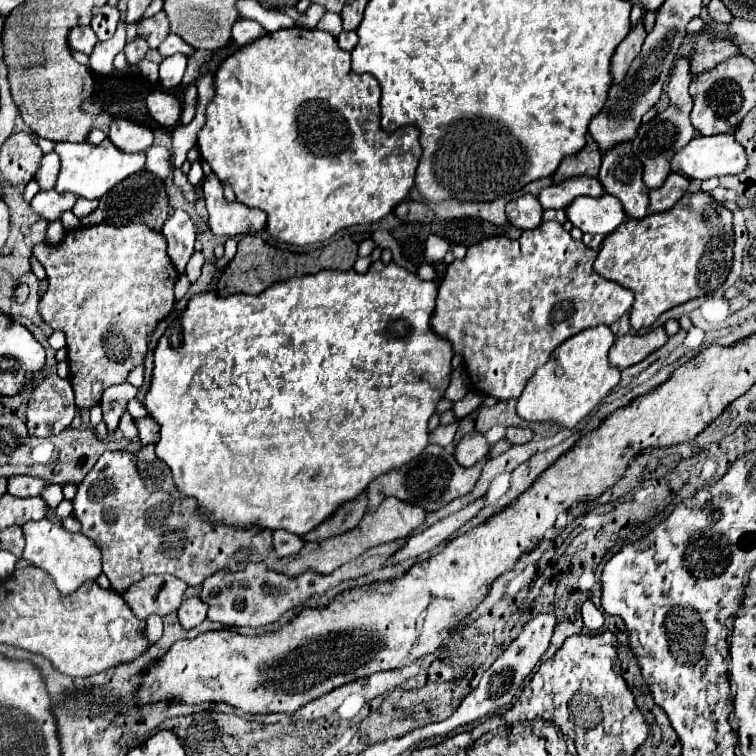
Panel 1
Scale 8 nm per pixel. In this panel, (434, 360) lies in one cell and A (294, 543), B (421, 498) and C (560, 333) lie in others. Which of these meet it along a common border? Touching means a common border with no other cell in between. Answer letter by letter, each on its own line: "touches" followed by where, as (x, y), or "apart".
A: touches (288, 531)
B: touches (397, 467)
C: touches (431, 325)

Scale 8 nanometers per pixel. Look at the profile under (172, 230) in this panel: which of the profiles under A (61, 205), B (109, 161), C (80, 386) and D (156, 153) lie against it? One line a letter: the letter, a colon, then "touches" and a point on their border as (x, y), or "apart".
A: apart
B: apart
C: touches (168, 254)
D: apart

